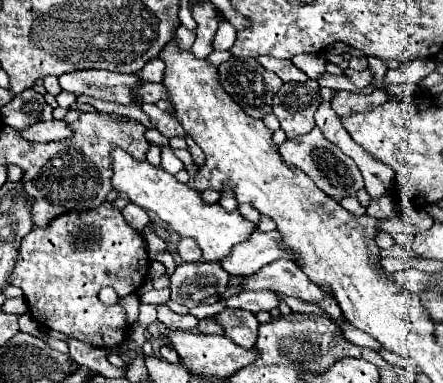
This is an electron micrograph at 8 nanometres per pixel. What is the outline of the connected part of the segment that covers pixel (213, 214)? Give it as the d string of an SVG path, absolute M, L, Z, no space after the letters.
M117 147L111 151L113 159L113 189L119 193L125 193L135 205L157 213L157 217L167 223L169 231L181 235L181 237L193 237L203 251L205 261L219 261L225 255L229 255L231 247L235 243L241 243L249 239L249 235L255 231L255 225L243 219L237 211L229 213L219 203L205 205L201 199L201 193L197 193L193 187L179 183L175 175L167 173L161 165L151 165L149 161L139 161L125 149Z

